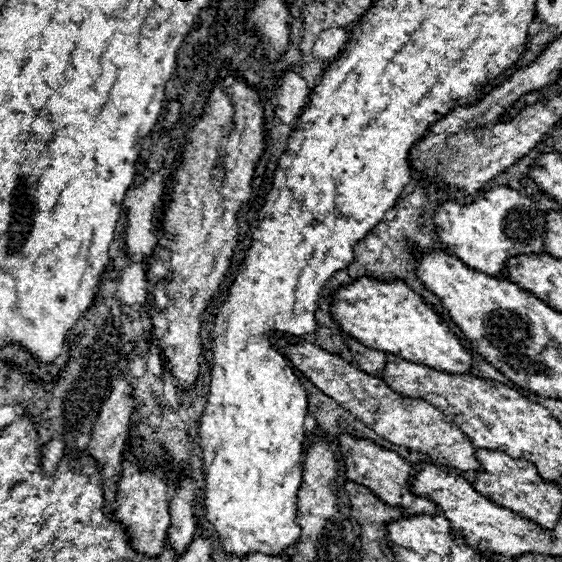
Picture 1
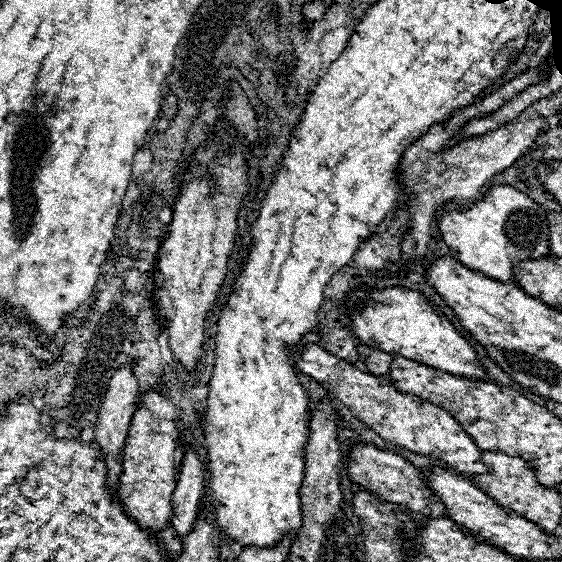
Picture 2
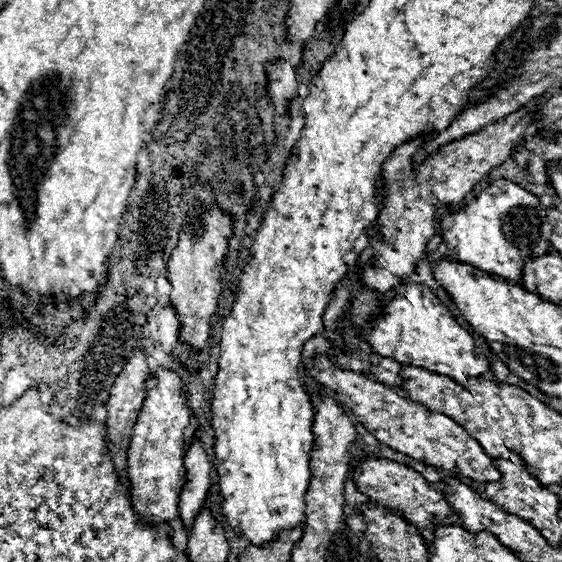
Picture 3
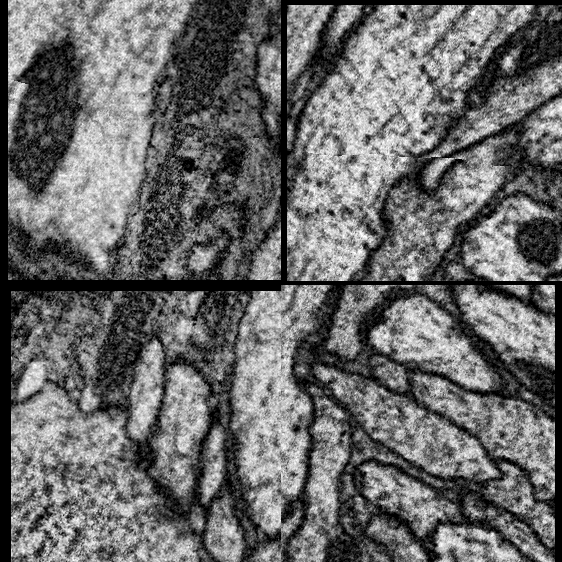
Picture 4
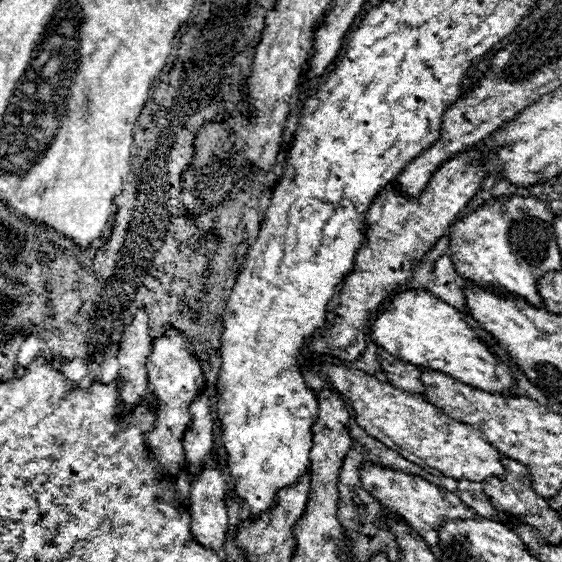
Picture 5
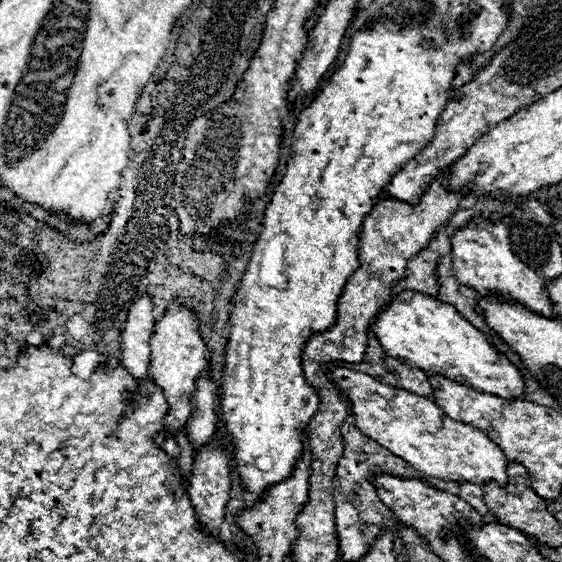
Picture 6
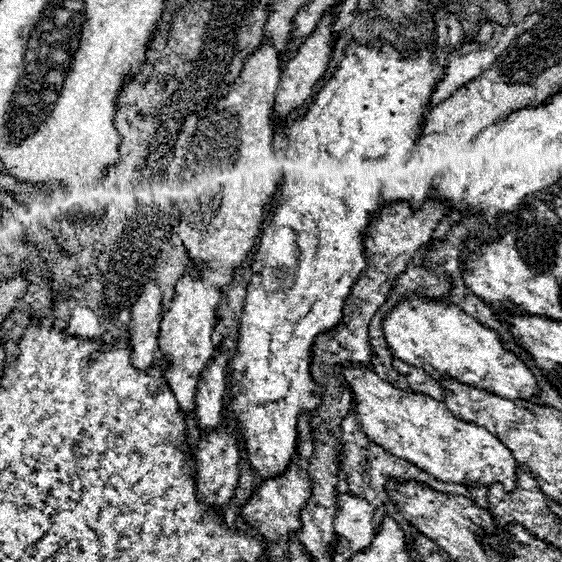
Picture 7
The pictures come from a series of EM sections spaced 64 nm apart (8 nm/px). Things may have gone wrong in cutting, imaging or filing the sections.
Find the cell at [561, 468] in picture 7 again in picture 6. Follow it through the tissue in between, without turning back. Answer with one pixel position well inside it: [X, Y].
[549, 445]

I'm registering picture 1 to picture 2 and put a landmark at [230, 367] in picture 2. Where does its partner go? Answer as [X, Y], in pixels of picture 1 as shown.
[230, 367]

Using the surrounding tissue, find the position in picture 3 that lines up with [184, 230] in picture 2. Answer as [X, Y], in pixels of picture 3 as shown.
[187, 236]

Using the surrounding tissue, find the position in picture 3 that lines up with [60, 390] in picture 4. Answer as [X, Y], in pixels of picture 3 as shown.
[46, 386]

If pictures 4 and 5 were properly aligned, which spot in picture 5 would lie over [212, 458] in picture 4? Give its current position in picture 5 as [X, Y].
[195, 448]

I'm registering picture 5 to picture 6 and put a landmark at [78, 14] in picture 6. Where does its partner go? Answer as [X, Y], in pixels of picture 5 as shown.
[78, 14]

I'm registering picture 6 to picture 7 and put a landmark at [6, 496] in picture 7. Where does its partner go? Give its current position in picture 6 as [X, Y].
[2, 497]

